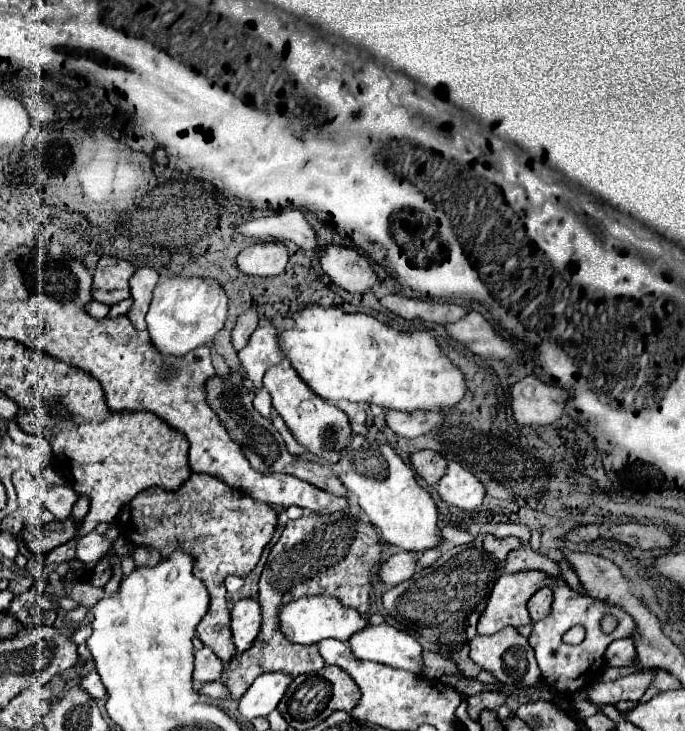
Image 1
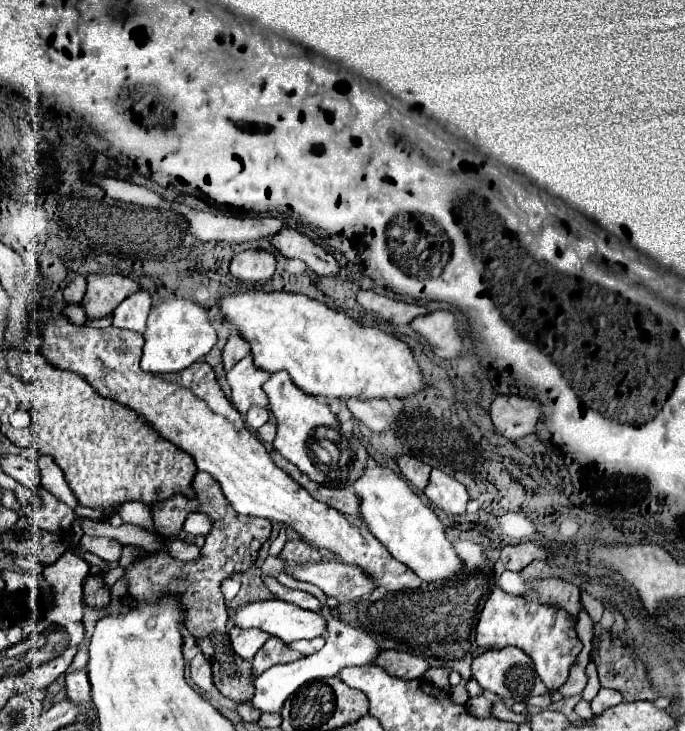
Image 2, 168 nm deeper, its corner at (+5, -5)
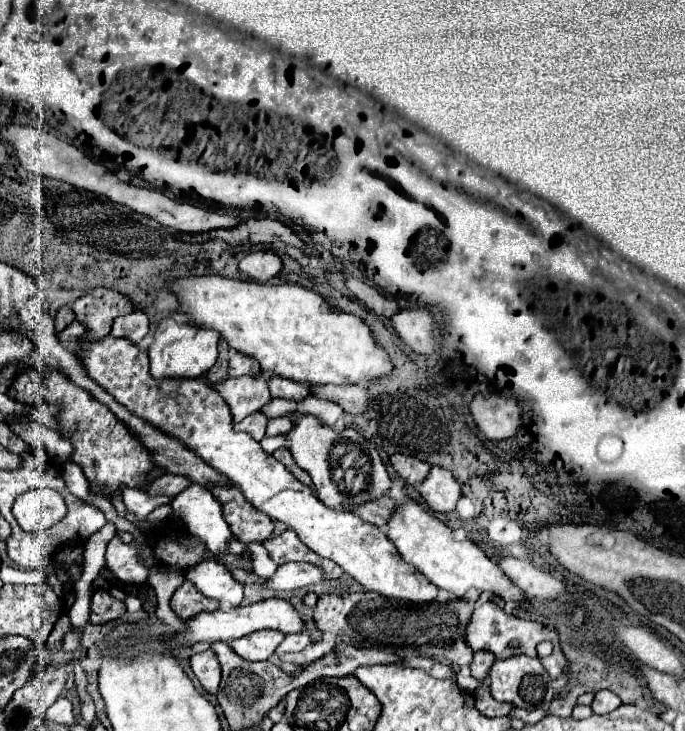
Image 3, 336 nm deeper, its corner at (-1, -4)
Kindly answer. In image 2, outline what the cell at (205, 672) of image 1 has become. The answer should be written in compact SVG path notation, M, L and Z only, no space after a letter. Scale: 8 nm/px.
M196 654L194 660L190 662L190 678L198 688L202 688L206 692L214 688L212 668L210 668L210 662L204 658L204 654Z

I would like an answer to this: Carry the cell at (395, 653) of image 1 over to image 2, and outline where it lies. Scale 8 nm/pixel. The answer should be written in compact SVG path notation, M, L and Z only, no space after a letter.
M281 573L277 577L278 582L282 585L299 589L311 593L315 596L321 604L321 614L326 616L328 620L328 632L326 632L326 644L320 652L312 654L312 656L306 656L302 660L296 660L296 662L290 662L290 664L280 664L280 666L272 666L268 668L264 674L260 674L254 682L256 686L256 692L254 692L254 698L250 700L250 704L254 708L258 708L260 712L280 712L282 710L282 704L284 700L294 694L302 684L306 684L308 680L324 680L328 676L338 676L338 672L346 666L364 666L364 664L372 664L374 658L378 656L380 648L374 644L374 640L362 632L360 628L354 628L354 626L348 626L340 620L334 620L331 616L331 609L328 608L326 602L326 595L317 586L307 582L300 582L294 580L292 577L285 573Z

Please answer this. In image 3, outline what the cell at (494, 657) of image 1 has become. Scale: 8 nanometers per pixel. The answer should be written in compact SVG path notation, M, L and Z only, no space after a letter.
M512 655L502 661L496 659L488 671L488 677L490 691L496 701L508 701L530 711L542 705L552 683L540 659L528 655Z

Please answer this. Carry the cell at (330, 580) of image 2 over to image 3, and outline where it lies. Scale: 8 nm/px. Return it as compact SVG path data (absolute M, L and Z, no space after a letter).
M284 563L278 567L278 571L266 583L266 587L274 591L286 591L286 589L300 589L306 585L324 583L324 581L326 581L324 571L312 563Z

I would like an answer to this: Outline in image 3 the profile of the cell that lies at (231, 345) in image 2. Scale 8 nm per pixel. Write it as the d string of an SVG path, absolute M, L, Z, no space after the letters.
M232 351L230 357L230 367L228 367L228 375L230 377L238 377L238 375L256 375L260 371L258 361L250 355L242 355L238 351Z

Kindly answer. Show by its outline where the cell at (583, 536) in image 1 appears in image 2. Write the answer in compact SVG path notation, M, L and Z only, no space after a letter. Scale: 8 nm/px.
M524 542L518 546L506 546L498 558L498 568L494 568L494 574L500 576L504 570L520 572L532 560L544 560L546 556L548 556L548 550L544 546L536 546L532 542Z

